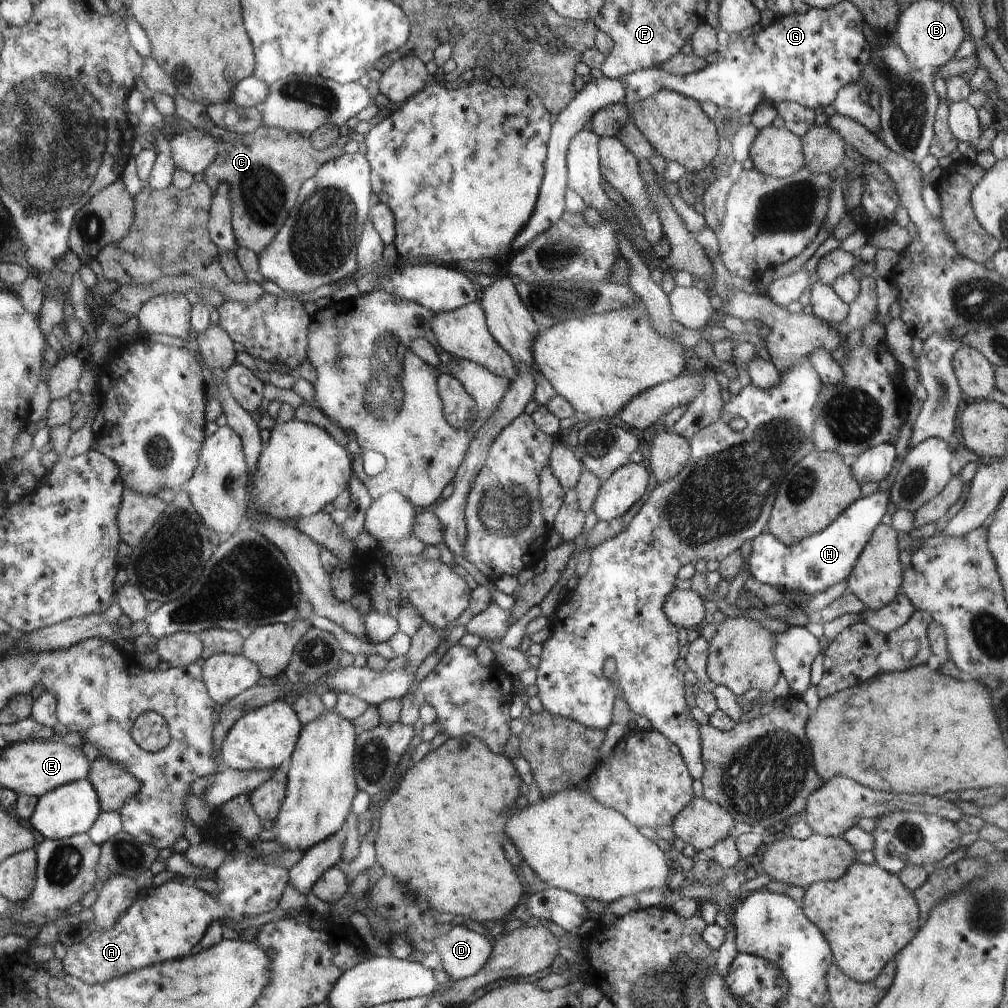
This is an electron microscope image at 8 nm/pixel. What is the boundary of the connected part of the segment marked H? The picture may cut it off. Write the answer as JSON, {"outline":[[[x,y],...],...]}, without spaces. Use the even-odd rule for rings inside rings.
{"outline":[[[876,491],[855,500],[830,526],[793,545],[785,545],[770,532],[760,535],[752,542],[749,572],[758,582],[774,586],[787,600],[811,598],[834,584],[846,582],[874,529],[887,514],[890,498],[890,492]]]}

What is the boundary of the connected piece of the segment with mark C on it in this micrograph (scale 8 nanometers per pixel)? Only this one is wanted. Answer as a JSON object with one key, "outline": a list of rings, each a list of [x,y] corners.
{"outline":[[[180,92],[175,96],[176,115],[193,123],[196,128],[208,128],[219,142],[219,158],[205,172],[214,190],[227,184],[232,196],[232,232],[238,247],[246,247],[257,255],[267,250],[294,210],[299,191],[330,159],[344,154],[340,147],[316,149],[309,137],[297,132],[260,125],[252,134],[242,135],[218,126],[210,118],[203,102],[190,100]]]}

